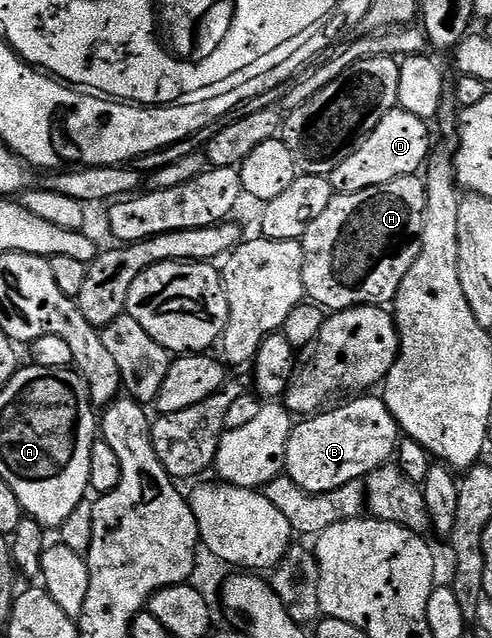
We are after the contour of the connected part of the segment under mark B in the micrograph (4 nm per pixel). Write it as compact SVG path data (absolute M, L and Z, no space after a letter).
M364 393L359 397L352 397L349 403L336 407L333 411L321 410L303 421L297 422L292 429L292 436L286 445L284 471L306 493L317 495L338 489L355 479L363 480L374 469L383 467L395 456L398 440L402 432L397 427L390 409L385 405L383 398Z

